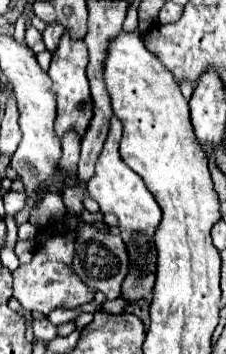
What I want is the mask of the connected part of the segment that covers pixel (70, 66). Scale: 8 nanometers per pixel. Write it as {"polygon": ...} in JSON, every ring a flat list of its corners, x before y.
{"polygon":[[68,32,60,38,60,44,56,52,52,54,52,64,48,70,48,76,52,80,52,92,56,94,58,100,58,116,56,116,56,134,62,138,68,130,78,132,80,136,86,132,90,118,92,118,92,98,90,98,90,86,86,78,86,66,88,66,88,48,86,44,72,42,68,38]]}

